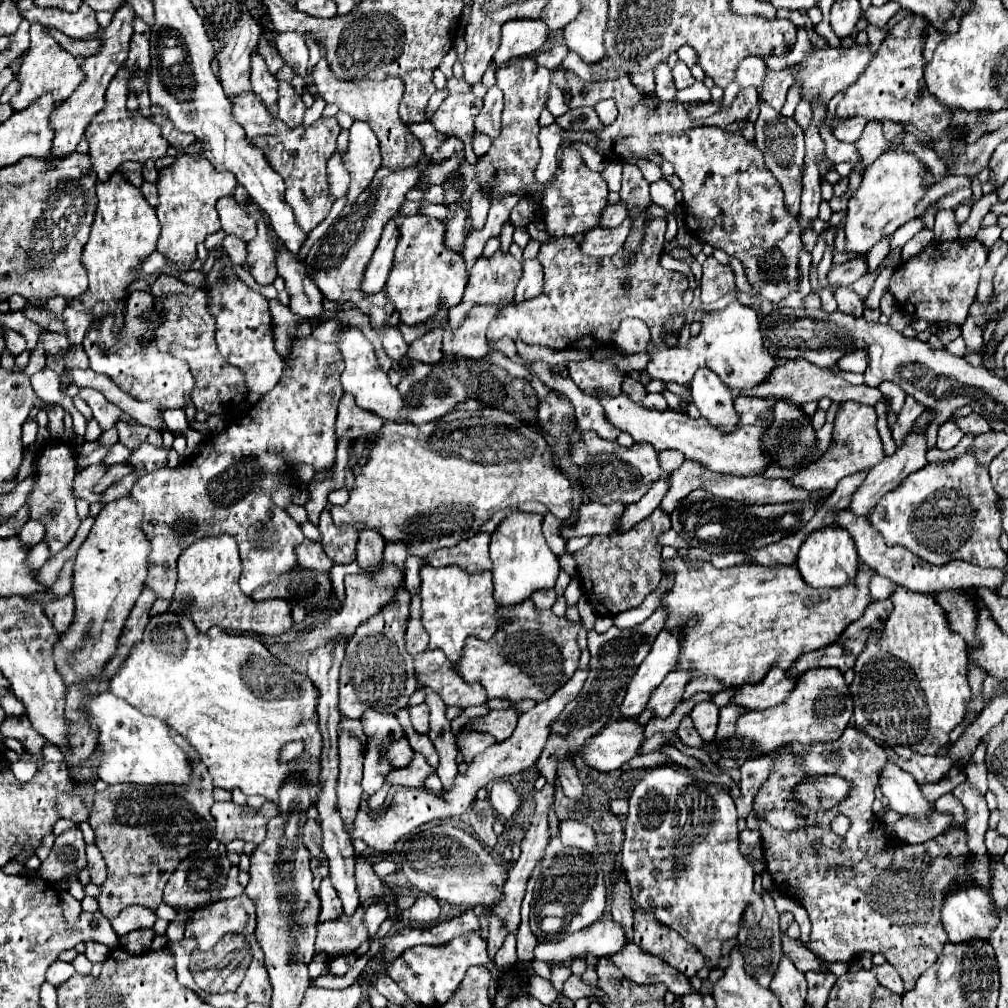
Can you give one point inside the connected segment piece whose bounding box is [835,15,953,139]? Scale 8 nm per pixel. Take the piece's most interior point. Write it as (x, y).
(892, 87)

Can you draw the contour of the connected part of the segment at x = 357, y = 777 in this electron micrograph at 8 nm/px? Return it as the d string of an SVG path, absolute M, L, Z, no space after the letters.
M339 729L339 779L337 779L337 811L347 829L353 827L361 803L363 755L361 743L347 731Z

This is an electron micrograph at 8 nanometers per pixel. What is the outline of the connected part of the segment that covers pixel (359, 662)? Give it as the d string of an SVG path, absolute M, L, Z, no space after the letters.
M401 583L393 599L381 609L381 619L363 621L349 639L339 677L339 709L343 715L361 719L367 709L391 715L401 709L409 709L409 697L417 691L413 657L405 649L409 603L411 593L405 589L405 583Z

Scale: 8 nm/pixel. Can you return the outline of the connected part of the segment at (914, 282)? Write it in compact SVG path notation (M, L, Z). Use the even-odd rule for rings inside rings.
M977 239L933 241L919 255L901 263L889 281L889 293L907 309L909 315L925 319L927 323L953 323L961 325L967 311L975 301L979 269L987 259L987 249ZM905 303L905 305L903 305Z

